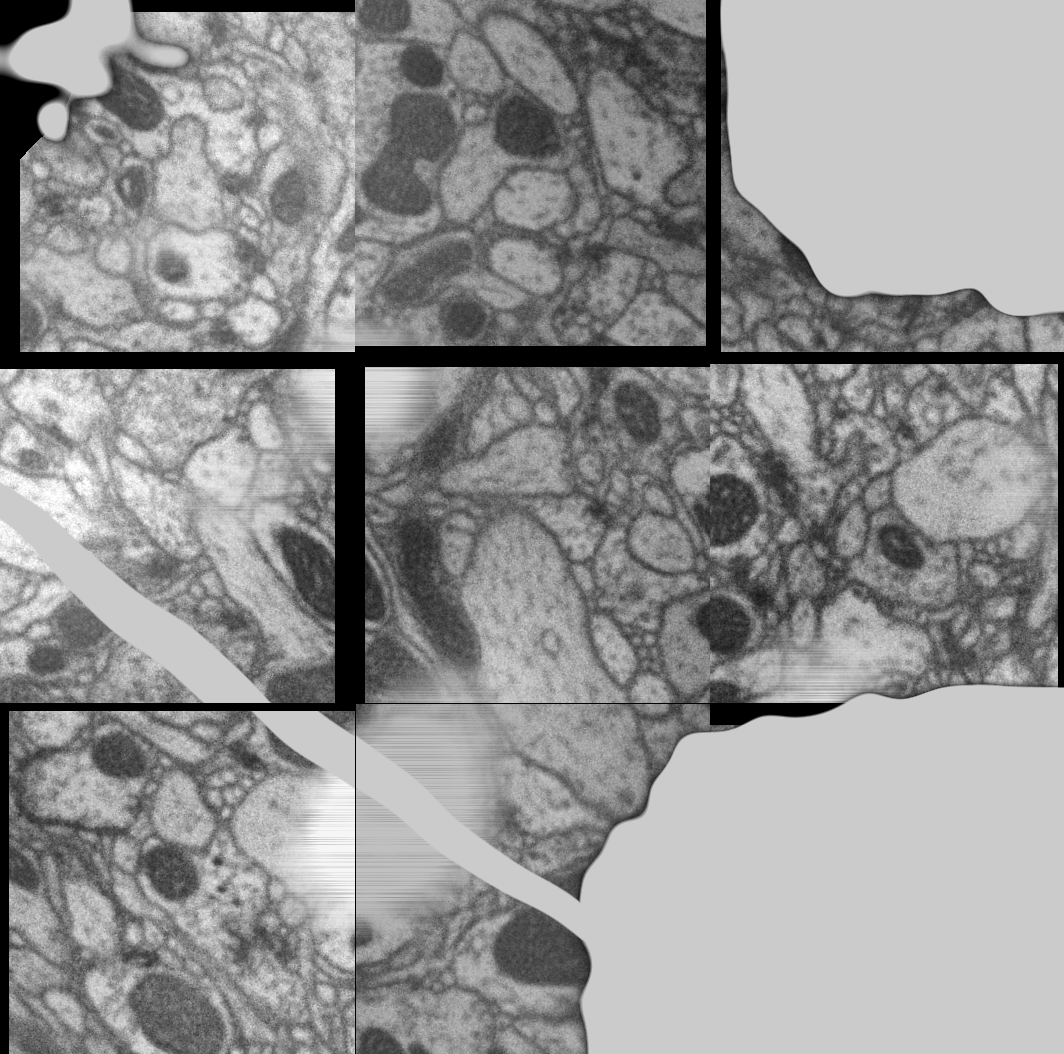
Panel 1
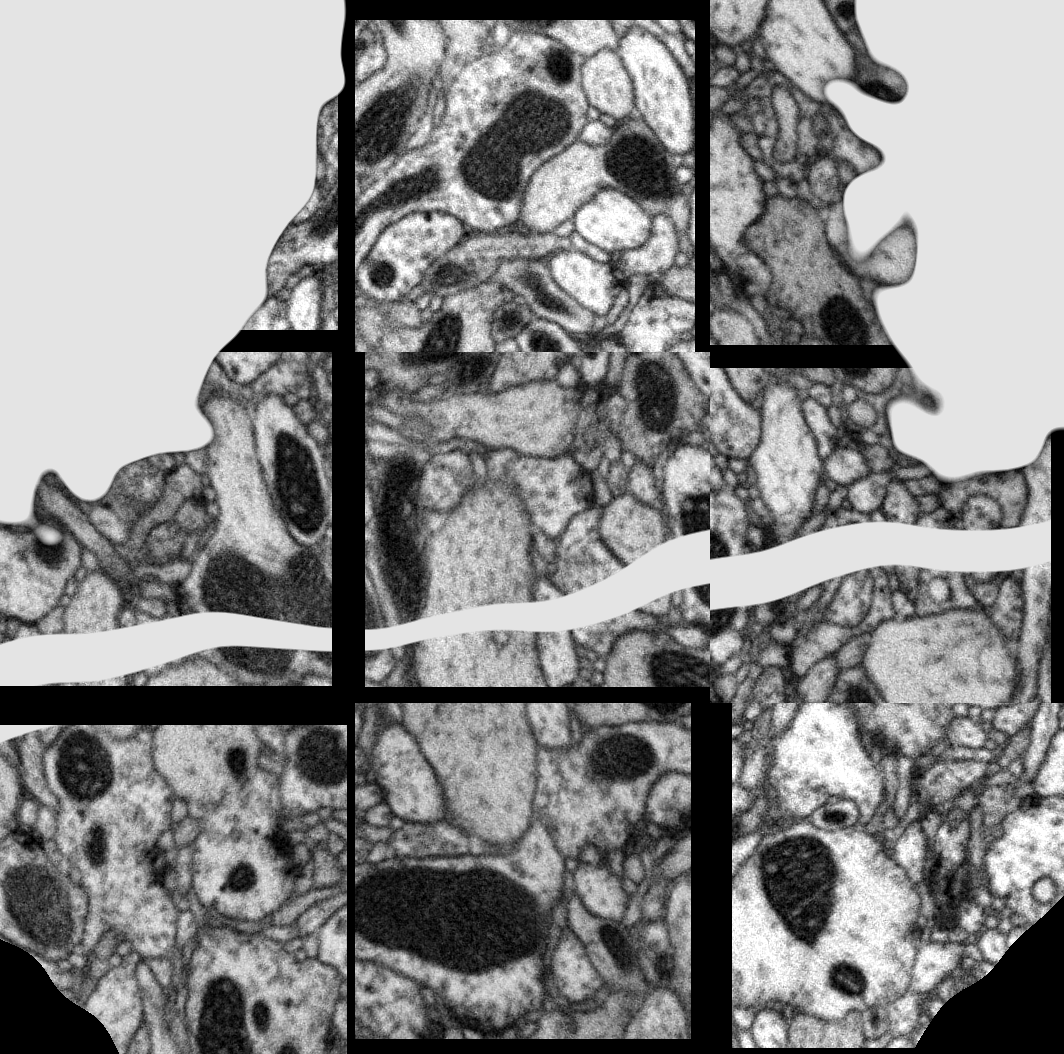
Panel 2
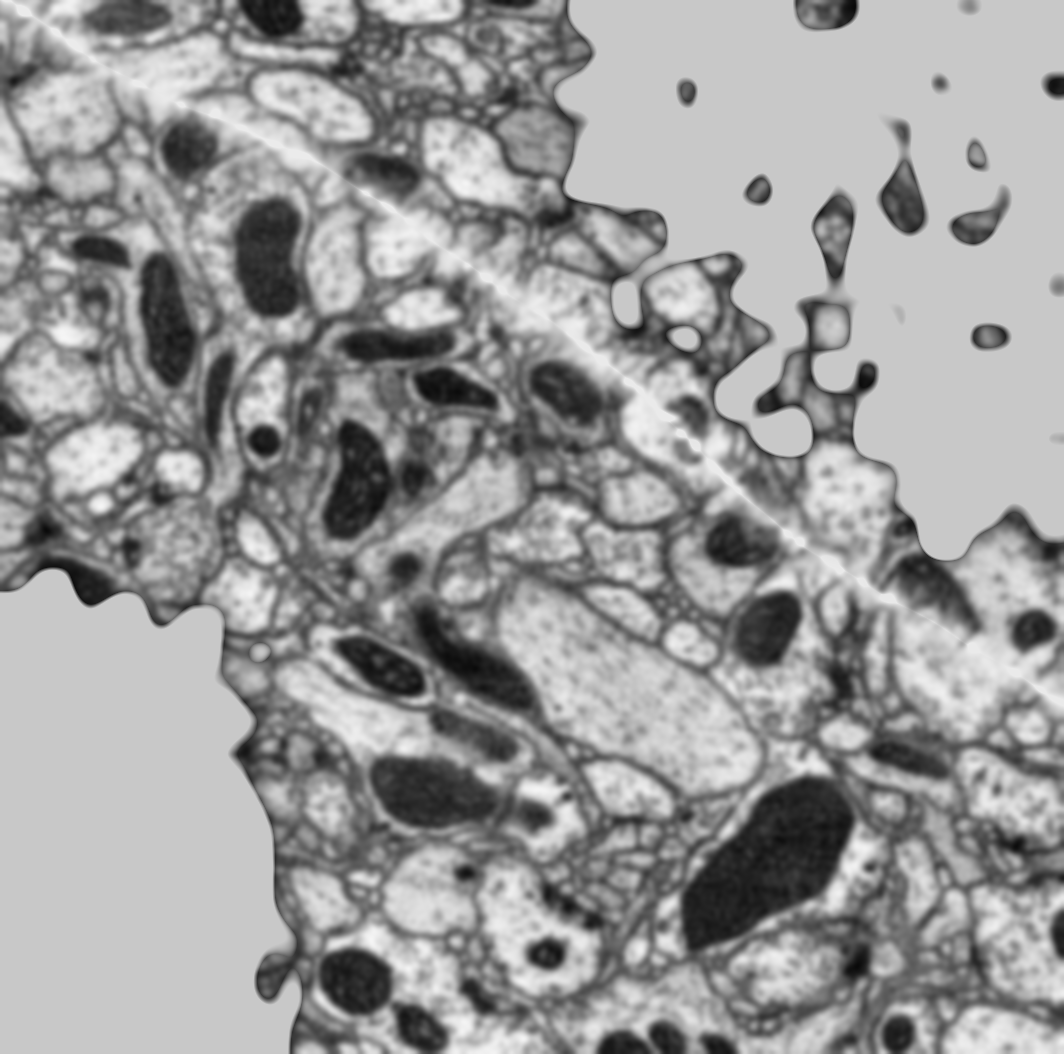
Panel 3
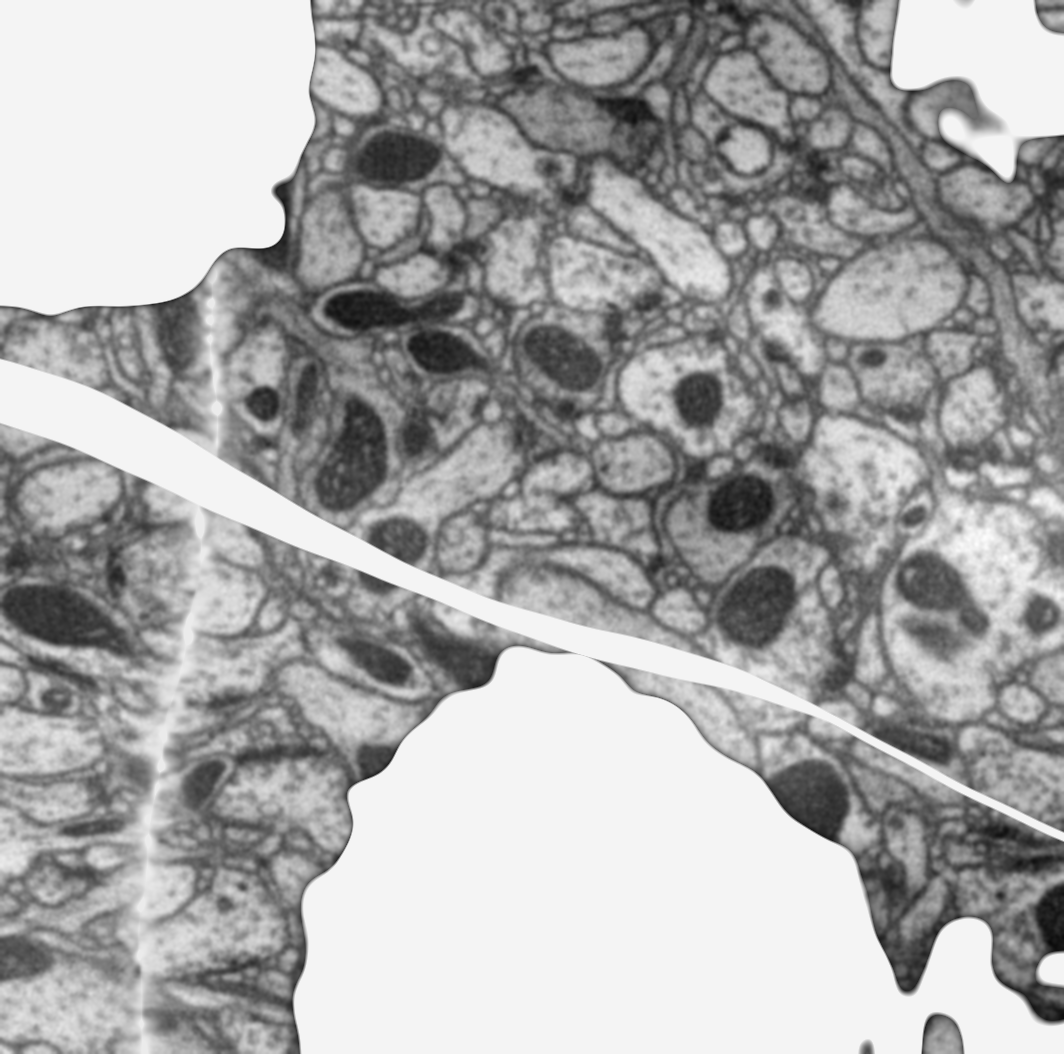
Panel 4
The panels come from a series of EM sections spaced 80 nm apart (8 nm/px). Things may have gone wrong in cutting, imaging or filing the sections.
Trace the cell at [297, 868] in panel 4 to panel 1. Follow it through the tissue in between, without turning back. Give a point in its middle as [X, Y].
[180, 817]

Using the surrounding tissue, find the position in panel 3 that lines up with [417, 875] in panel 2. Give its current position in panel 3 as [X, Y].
[719, 856]

